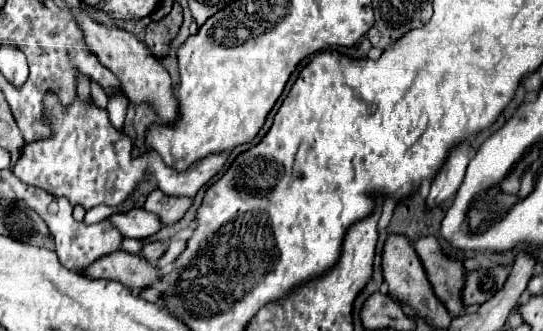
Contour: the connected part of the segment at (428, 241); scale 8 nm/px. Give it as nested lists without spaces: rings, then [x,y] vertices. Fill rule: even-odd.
[[[421,236],[413,240],[413,248],[421,258],[429,282],[433,284],[435,296],[445,304],[449,314],[461,314],[461,284],[465,280],[463,264],[455,258],[445,256],[437,238],[433,236]]]

